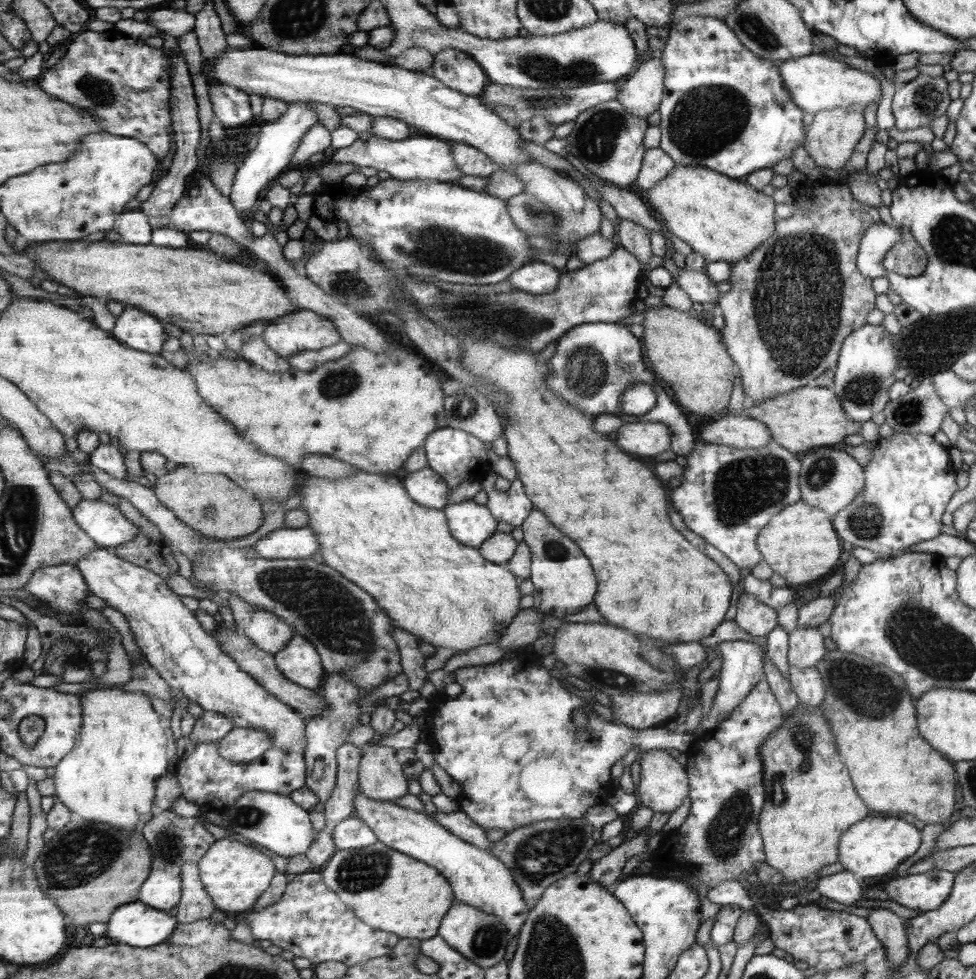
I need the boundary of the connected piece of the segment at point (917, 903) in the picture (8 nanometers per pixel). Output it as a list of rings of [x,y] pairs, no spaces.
[[[932,868],[924,874],[905,875],[890,880],[885,886],[889,900],[910,910],[935,911],[951,893],[954,872]]]

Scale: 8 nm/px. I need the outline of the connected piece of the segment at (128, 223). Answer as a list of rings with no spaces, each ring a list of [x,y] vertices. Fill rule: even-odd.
[[[125,210],[115,220],[113,228],[126,244],[151,244],[152,227],[149,216],[140,210]]]

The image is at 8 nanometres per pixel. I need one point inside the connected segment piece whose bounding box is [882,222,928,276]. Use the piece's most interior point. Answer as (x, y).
(906, 257)

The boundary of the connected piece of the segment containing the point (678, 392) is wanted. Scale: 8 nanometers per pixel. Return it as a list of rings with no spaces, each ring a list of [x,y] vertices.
[[[663,306],[647,307],[645,313],[644,352],[647,352],[649,367],[674,394],[677,402],[697,416],[714,416],[724,413],[735,381],[739,378],[739,365],[726,352],[720,332],[683,311]]]

